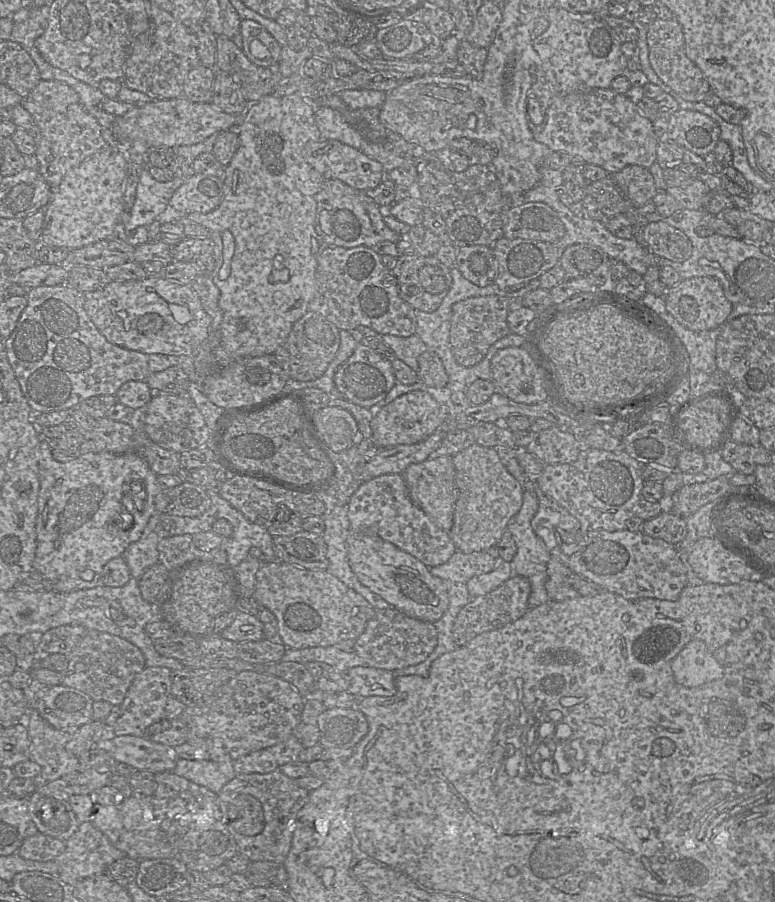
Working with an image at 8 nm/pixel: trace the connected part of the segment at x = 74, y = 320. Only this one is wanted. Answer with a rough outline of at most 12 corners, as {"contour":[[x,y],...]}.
{"contour":[[67,284],[29,290],[4,342],[34,413],[146,381]]}

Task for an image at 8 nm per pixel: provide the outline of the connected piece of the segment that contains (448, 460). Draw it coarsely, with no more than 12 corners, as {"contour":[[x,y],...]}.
{"contour":[[452,456],[401,474],[413,503],[449,533],[457,499]]}

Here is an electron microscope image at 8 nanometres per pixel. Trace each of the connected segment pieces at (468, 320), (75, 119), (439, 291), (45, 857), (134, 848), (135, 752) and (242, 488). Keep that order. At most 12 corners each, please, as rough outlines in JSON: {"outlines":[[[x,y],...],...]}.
{"outlines":[[[504,295],[453,305],[449,340],[460,365],[476,365],[511,333]],[[42,79],[21,105],[52,190],[110,147],[64,82]],[[403,254],[391,270],[400,297],[437,310],[451,288],[436,256]],[[37,832],[17,853],[47,862],[64,852],[65,842]],[[152,796],[95,803],[91,823],[142,861],[174,857]],[[132,735],[93,747],[116,762],[154,774],[171,772],[174,747]],[[230,475],[219,494],[252,523],[267,528],[278,510],[297,512],[294,493]]]}

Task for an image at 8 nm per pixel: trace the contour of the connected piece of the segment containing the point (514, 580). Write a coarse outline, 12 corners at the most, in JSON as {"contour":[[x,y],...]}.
{"contour":[[513,575],[473,597],[453,624],[462,647],[529,608],[531,583]]}

